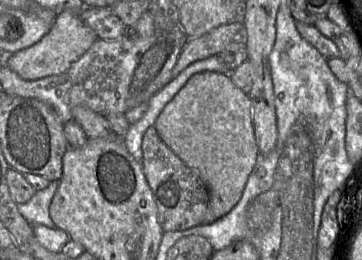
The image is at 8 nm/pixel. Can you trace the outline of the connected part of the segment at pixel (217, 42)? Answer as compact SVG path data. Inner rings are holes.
M235 20L218 26L198 38L189 38L172 70L171 79L192 63L219 55L231 42L243 40L243 22Z

